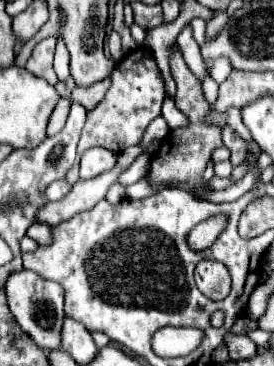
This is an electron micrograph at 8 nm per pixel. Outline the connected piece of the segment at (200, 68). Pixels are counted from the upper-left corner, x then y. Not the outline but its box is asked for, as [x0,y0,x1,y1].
[177,25,207,83]

